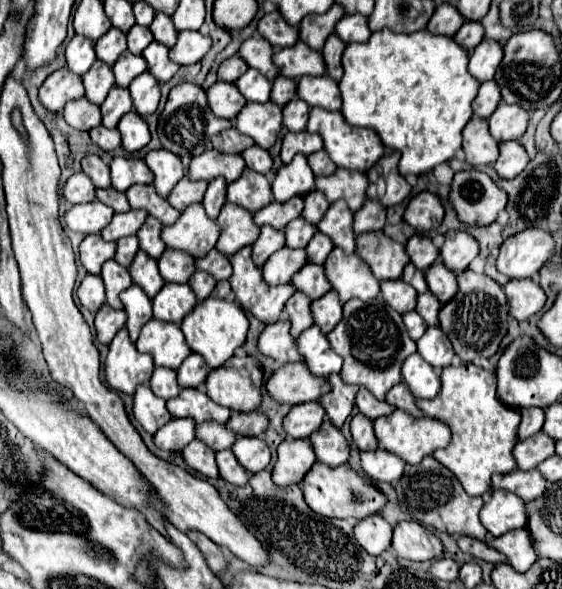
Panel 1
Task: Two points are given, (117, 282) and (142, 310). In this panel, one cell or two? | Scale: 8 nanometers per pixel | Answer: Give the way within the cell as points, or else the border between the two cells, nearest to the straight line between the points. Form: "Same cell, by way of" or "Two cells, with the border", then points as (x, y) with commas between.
Two cells, with the border (123, 310), (123, 303), (122, 301), (120, 301), (120, 293), (128, 289), (128, 287), (131, 287), (133, 284)

